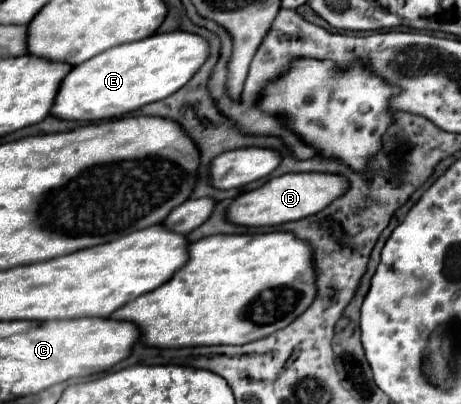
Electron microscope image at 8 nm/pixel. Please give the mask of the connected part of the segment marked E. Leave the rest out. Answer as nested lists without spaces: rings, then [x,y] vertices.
[[[156,33],[142,41],[108,49],[70,69],[62,79],[50,113],[68,121],[104,121],[128,115],[148,103],[166,99],[184,87],[208,59],[208,41],[194,33]]]

